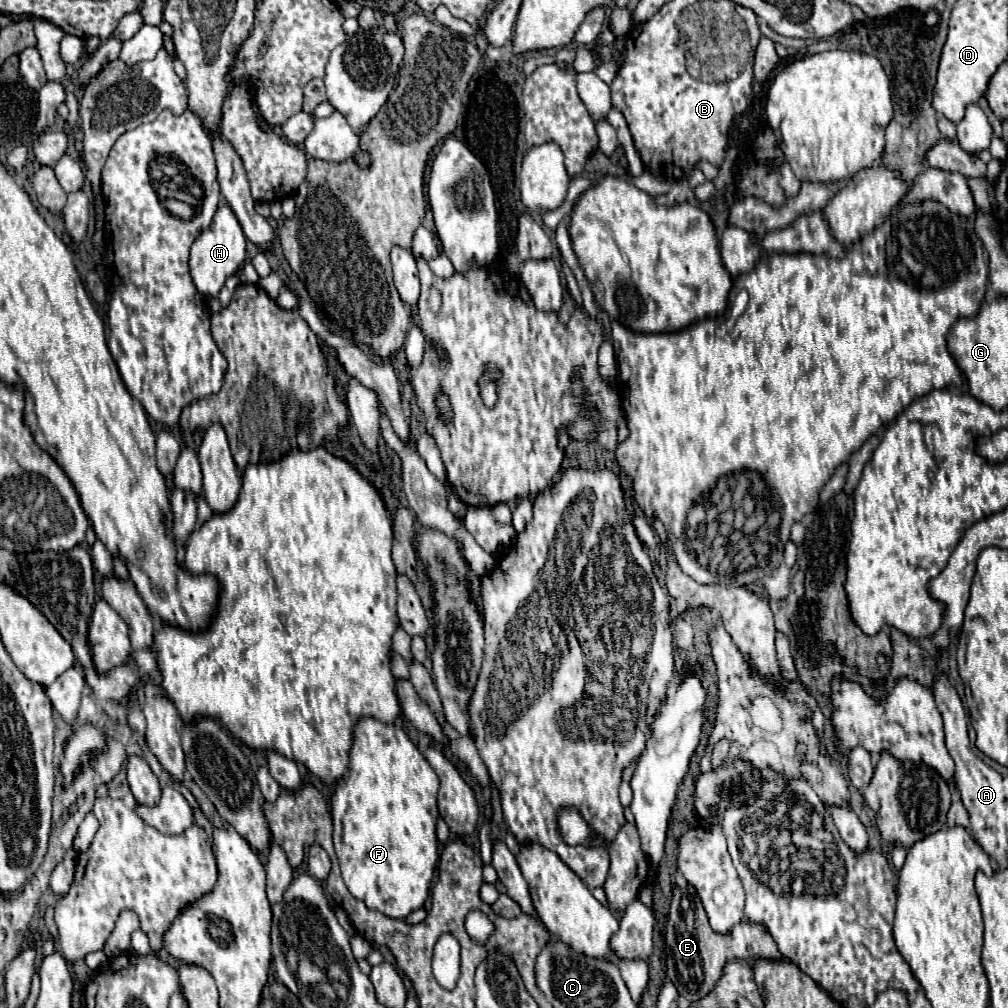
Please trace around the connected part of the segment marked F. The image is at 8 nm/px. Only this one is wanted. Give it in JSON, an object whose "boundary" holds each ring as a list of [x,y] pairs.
{"boundary":[[[376,718],[358,720],[354,728],[354,744],[350,750],[348,778],[344,786],[336,788],[330,808],[334,822],[334,850],[340,862],[342,878],[350,894],[354,898],[362,898],[370,910],[402,920],[424,906],[434,868],[438,864],[436,792],[438,778],[434,776],[434,770],[402,728],[384,724]]]}

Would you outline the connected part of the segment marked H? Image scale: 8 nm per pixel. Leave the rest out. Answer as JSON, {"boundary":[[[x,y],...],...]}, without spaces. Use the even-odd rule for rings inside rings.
{"boundary":[[[220,206],[218,212],[214,214],[214,220],[210,224],[208,230],[204,230],[192,244],[190,248],[190,278],[196,286],[196,290],[206,298],[216,298],[220,288],[224,286],[226,278],[236,274],[236,270],[242,266],[246,258],[246,236],[234,216],[234,212],[230,210],[230,206]]]}

